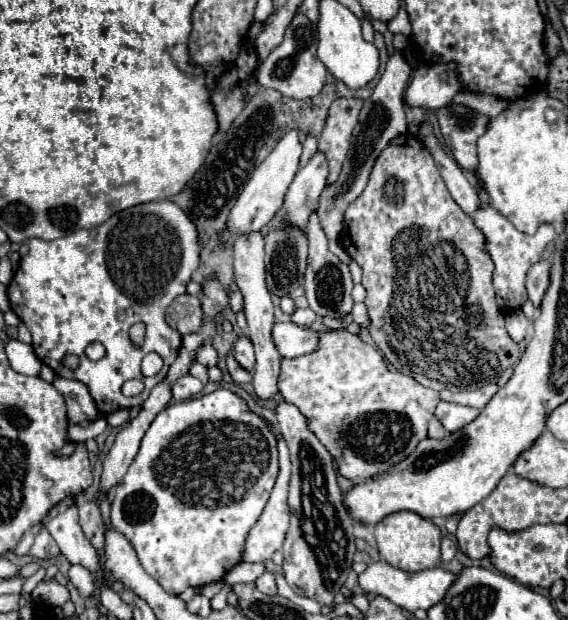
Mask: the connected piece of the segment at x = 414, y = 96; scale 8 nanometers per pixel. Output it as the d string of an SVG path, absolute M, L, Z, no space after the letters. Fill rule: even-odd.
M430 64L416 68L414 80L406 90L406 102L410 106L422 106L436 110L452 102L452 98L462 90L462 84L456 74L456 64ZM436 70L436 74L432 72Z

